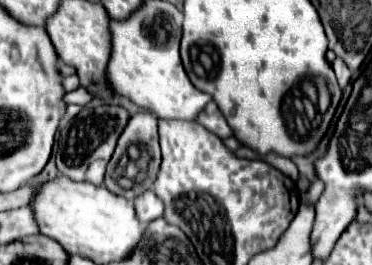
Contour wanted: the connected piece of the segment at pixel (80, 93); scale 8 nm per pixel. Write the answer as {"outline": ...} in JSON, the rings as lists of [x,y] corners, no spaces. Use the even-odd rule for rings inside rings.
{"outline":[[[76,88],[72,92],[66,92],[66,96],[64,96],[64,104],[80,104],[80,106],[84,106],[90,100],[92,100],[92,96],[84,88]]]}

